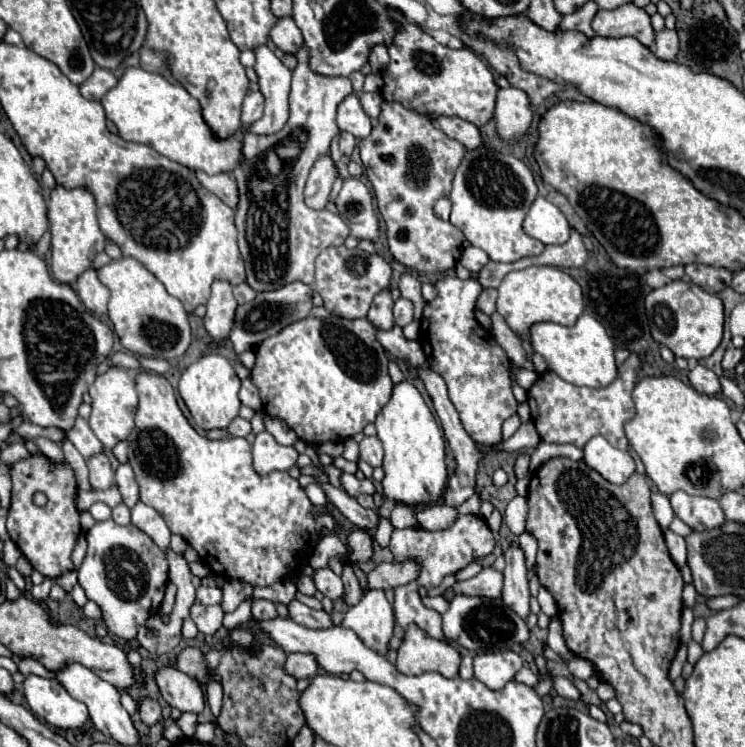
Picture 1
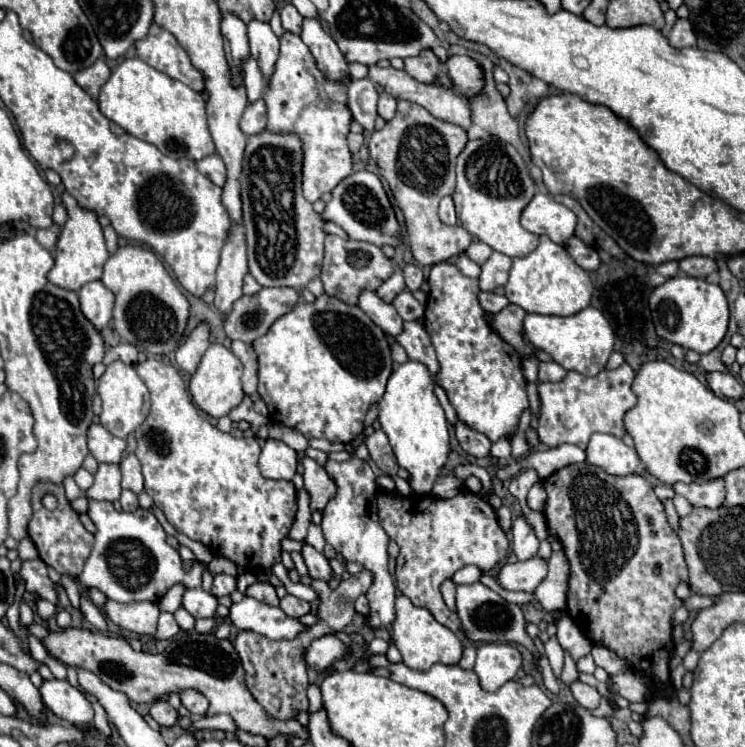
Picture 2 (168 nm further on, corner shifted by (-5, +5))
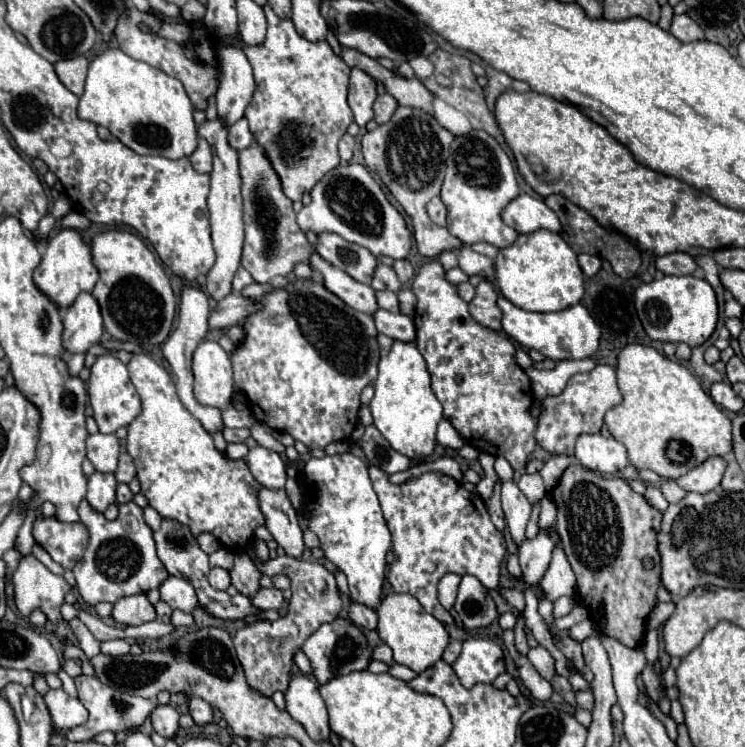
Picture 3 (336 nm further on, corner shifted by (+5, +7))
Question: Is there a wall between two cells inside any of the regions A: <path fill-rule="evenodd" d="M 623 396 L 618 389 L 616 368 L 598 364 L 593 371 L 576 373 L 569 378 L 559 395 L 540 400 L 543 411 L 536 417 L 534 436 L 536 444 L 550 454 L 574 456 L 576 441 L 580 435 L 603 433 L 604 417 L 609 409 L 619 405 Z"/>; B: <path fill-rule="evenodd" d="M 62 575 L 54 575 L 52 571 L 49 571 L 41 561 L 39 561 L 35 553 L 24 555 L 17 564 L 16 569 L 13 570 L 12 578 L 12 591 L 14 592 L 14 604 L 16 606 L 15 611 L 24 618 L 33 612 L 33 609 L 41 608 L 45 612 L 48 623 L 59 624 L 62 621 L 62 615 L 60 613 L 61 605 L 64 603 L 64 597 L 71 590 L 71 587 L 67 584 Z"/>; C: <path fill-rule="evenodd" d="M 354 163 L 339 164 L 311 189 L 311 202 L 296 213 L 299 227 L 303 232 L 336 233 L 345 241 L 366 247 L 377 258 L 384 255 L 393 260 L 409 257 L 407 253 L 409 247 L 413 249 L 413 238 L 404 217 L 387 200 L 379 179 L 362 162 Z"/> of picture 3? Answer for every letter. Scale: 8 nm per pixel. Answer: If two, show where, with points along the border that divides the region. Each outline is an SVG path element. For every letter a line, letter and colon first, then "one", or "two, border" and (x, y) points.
A: one
B: one
C: one

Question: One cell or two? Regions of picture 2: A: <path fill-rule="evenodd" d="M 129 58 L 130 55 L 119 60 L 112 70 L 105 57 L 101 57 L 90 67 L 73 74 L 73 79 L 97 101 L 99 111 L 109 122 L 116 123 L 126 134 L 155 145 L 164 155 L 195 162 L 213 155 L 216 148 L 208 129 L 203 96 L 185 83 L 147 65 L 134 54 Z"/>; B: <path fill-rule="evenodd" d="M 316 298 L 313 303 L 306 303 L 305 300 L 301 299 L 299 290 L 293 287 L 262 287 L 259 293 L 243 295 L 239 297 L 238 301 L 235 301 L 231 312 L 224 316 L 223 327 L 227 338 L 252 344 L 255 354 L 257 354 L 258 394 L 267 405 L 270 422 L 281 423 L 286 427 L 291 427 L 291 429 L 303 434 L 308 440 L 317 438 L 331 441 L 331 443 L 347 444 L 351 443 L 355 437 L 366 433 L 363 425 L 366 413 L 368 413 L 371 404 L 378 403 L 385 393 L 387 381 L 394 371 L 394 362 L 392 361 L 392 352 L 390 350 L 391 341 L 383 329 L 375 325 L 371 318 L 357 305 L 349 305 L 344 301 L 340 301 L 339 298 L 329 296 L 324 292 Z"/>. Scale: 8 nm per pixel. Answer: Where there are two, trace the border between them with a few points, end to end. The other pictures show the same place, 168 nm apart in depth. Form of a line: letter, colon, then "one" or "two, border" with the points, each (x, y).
A: two, border (112, 70), (100, 87), (96, 99)
B: two, border (301, 299), (276, 321), (252, 344)

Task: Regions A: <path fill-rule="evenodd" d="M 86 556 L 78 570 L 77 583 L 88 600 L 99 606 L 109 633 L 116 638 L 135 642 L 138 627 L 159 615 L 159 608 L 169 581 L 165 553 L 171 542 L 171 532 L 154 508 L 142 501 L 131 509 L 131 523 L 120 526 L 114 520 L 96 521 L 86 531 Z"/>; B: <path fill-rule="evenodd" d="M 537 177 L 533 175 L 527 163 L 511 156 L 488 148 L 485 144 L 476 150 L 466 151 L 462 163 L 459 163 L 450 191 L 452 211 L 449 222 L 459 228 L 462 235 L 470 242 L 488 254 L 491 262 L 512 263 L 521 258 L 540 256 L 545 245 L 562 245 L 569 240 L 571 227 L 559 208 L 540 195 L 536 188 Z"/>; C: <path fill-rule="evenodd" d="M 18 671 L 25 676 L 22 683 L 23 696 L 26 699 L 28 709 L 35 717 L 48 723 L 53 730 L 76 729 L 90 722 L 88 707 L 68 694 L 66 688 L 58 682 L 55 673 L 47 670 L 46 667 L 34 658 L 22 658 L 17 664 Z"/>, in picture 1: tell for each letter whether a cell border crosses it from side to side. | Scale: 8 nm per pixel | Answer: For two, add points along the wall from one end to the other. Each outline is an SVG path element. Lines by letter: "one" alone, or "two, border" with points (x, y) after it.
A: two, border (131, 523), (139, 527), (164, 553)
B: two, border (540, 195), (531, 203), (523, 219), (522, 228), (531, 237), (545, 244)
C: two, border (25, 677), (32, 673), (54, 679)

